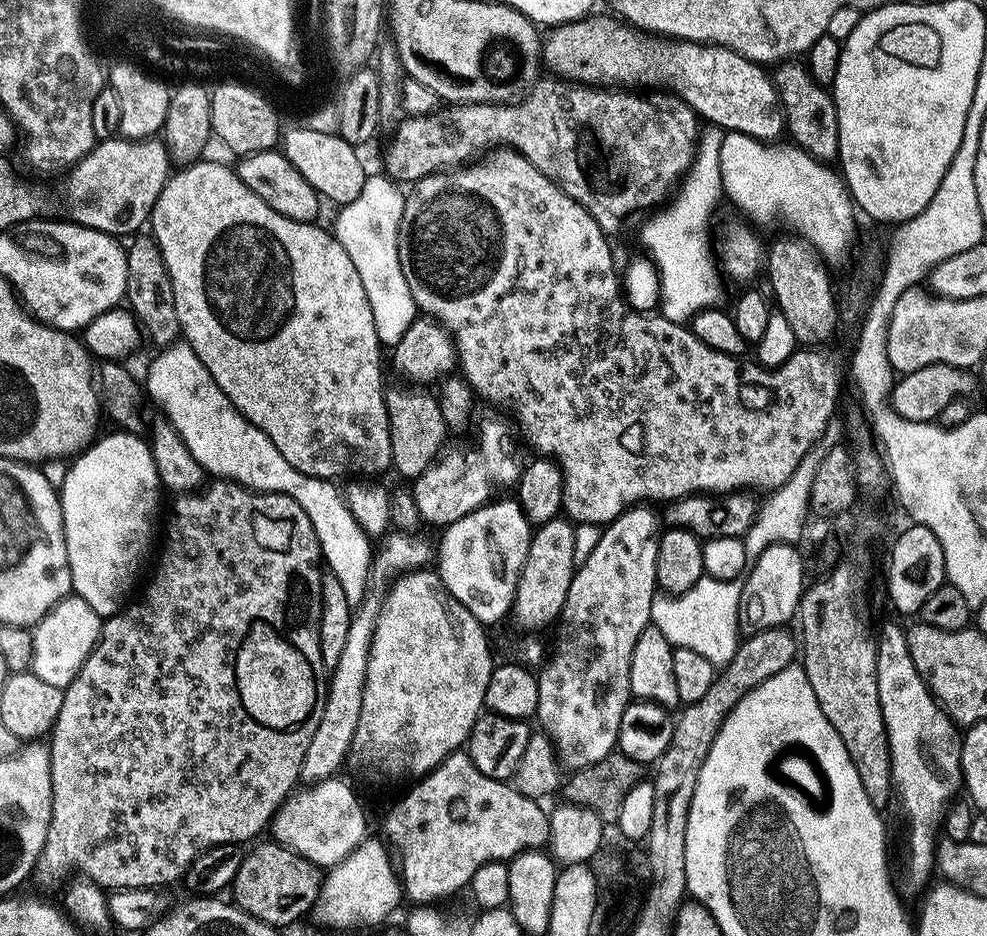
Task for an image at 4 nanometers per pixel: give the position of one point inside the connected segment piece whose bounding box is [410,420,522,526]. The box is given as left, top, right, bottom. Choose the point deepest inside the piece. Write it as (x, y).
(456, 486)

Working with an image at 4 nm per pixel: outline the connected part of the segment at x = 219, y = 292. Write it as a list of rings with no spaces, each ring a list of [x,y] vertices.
[[[208,158],[193,162],[171,173],[168,183],[157,198],[150,219],[150,229],[152,228],[153,234],[156,235],[156,244],[160,247],[161,258],[164,259],[162,267],[172,279],[174,286],[176,321],[180,323],[183,339],[205,364],[206,370],[228,396],[233,407],[254,427],[261,428],[281,452],[282,457],[306,475],[336,478],[332,476],[344,476],[347,472],[389,471],[393,467],[391,423],[388,421],[385,396],[384,364],[376,360],[380,356],[382,345],[374,328],[374,314],[371,313],[365,287],[362,286],[362,279],[359,277],[358,270],[354,268],[349,254],[331,231],[323,232],[322,229],[315,228],[316,226],[312,222],[303,224],[278,214],[278,210],[272,209],[239,177],[235,167],[227,168],[224,164],[211,164]]]

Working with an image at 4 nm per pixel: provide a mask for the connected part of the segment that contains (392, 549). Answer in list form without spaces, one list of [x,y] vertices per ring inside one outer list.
[[[392,532],[385,535],[377,545],[372,557],[370,574],[367,578],[367,596],[357,609],[353,611],[348,621],[345,645],[336,667],[331,669],[330,688],[326,690],[326,697],[321,707],[319,724],[311,736],[310,746],[307,747],[300,768],[300,777],[305,783],[319,782],[333,777],[335,772],[347,759],[352,747],[354,730],[358,726],[358,715],[362,708],[362,690],[365,686],[366,666],[369,660],[370,642],[373,638],[373,630],[377,616],[380,613],[380,605],[390,581],[408,571],[417,571],[432,556],[434,548],[422,536],[415,532]]]

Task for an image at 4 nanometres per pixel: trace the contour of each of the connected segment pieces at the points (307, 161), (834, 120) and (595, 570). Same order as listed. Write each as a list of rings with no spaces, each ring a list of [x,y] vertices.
[[[307,126],[288,127],[283,131],[281,149],[283,155],[302,174],[313,189],[334,202],[336,206],[346,206],[360,196],[368,175],[355,145],[346,142],[337,133],[316,131]]]
[[[781,62],[775,65],[770,76],[780,99],[780,106],[787,117],[787,131],[789,133],[792,131],[791,139],[816,160],[835,161],[840,154],[836,97],[810,73],[803,63],[802,65],[792,63],[796,62]]]
[[[630,507],[616,520],[610,521],[601,531],[592,552],[573,571],[560,619],[554,624],[556,637],[552,640],[552,649],[549,652],[547,649],[539,665],[541,668],[538,669],[534,720],[540,723],[539,731],[551,740],[553,748],[562,750],[562,764],[568,770],[601,764],[613,755],[611,752],[617,747],[616,739],[622,726],[622,714],[632,696],[630,654],[634,650],[634,642],[638,642],[638,634],[642,634],[642,630],[649,627],[652,600],[658,595],[658,516],[648,508],[651,507]]]

